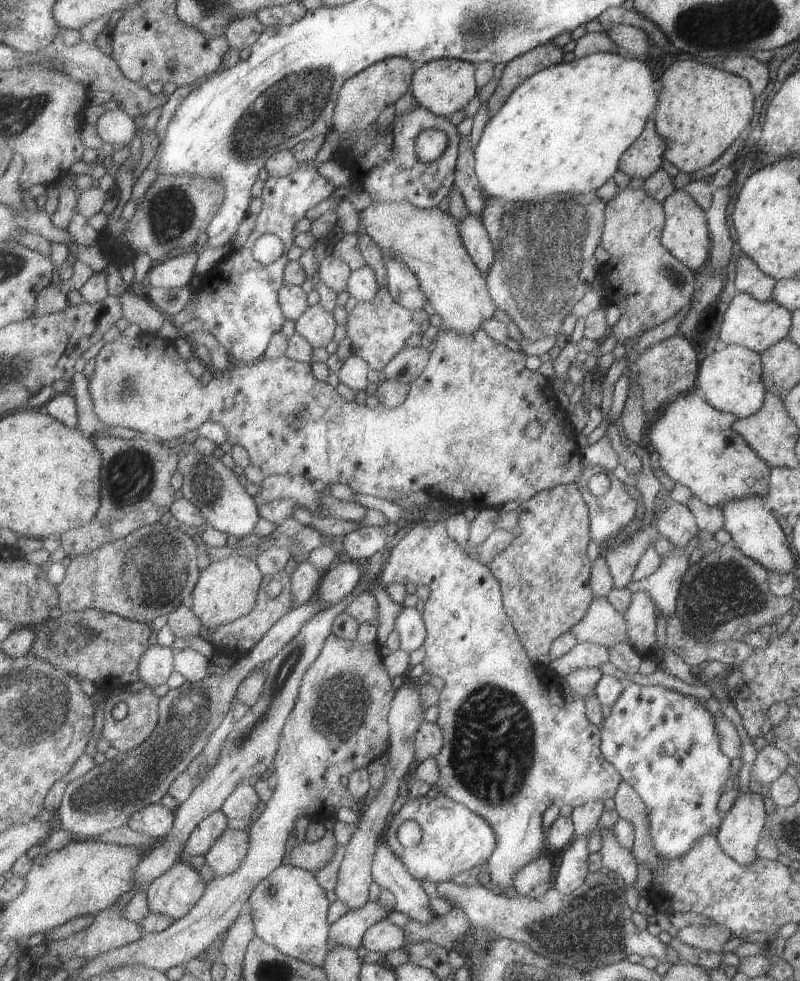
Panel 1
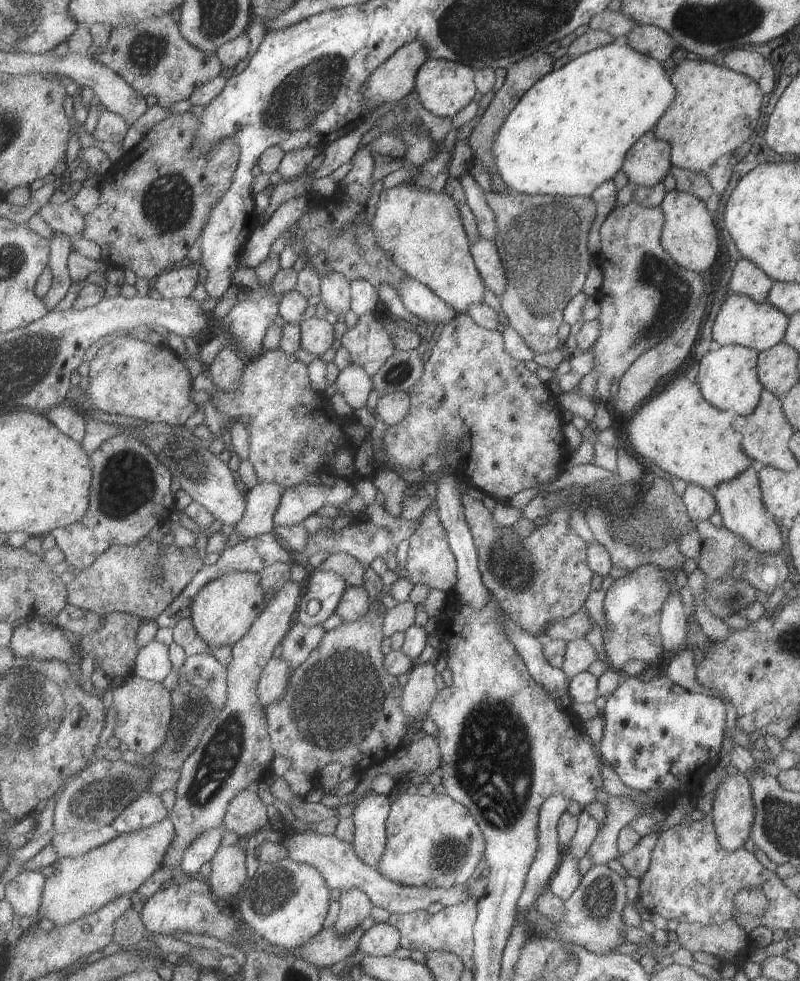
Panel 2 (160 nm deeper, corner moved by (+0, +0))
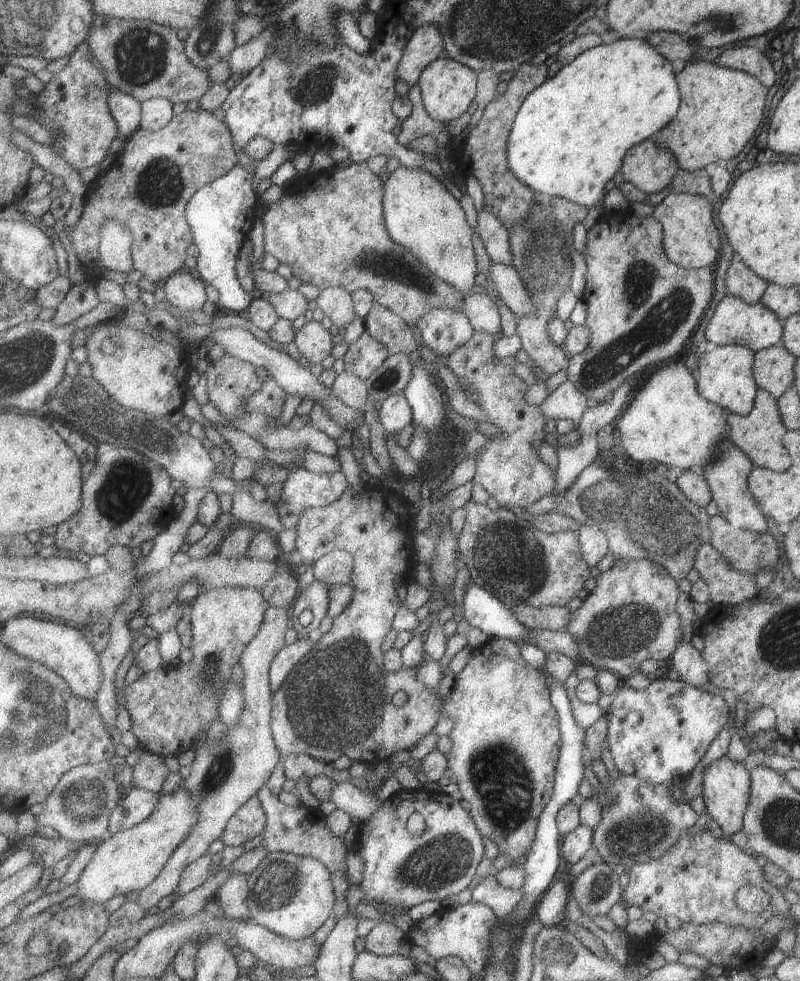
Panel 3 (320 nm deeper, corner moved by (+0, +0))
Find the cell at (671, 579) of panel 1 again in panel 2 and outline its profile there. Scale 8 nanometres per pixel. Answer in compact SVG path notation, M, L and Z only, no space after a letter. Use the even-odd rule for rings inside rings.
M668 594L660 612L660 623L658 626L662 647L674 655L679 654L686 647L686 623L688 618L681 606L679 594Z

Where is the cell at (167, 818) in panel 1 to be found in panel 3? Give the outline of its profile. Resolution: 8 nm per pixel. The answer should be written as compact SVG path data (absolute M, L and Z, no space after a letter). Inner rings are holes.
M133 786L114 808L110 818L110 830L113 835L132 829L147 820L160 799L160 794Z

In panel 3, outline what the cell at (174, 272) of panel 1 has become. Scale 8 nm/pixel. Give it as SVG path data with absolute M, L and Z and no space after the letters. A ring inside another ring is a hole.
M194 271L177 272L162 285L170 304L183 311L201 311L209 300L205 281Z

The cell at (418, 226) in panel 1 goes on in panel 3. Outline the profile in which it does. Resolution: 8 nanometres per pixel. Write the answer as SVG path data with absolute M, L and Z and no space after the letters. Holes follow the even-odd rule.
M399 164L385 183L384 215L390 235L400 244L410 248L434 273L449 284L455 285L464 295L473 293L478 269L478 256L474 245L474 233L467 214L457 194L451 194L445 184L426 168L411 168Z

